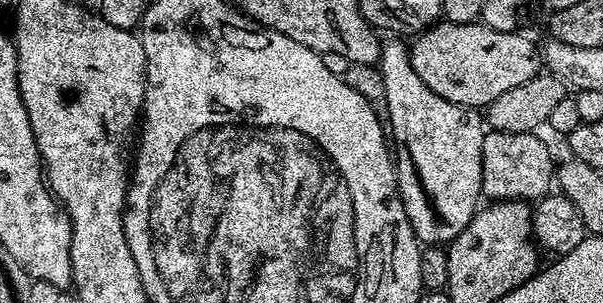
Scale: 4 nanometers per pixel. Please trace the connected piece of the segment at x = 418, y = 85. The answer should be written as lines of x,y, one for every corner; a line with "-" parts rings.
388,39
380,47
378,68
382,75
382,83
386,87
386,103
388,104
388,120
390,133
396,136
398,144
404,148
404,165
416,176
416,181
405,184
402,189
404,209
412,222
417,241
428,247
444,247
452,242
460,232
468,226
472,216
476,214
482,201
482,143
486,132
486,121
477,110
466,109
458,103
450,103
442,99
442,95
434,95
422,79
418,79
418,71
412,66
412,55
403,40

